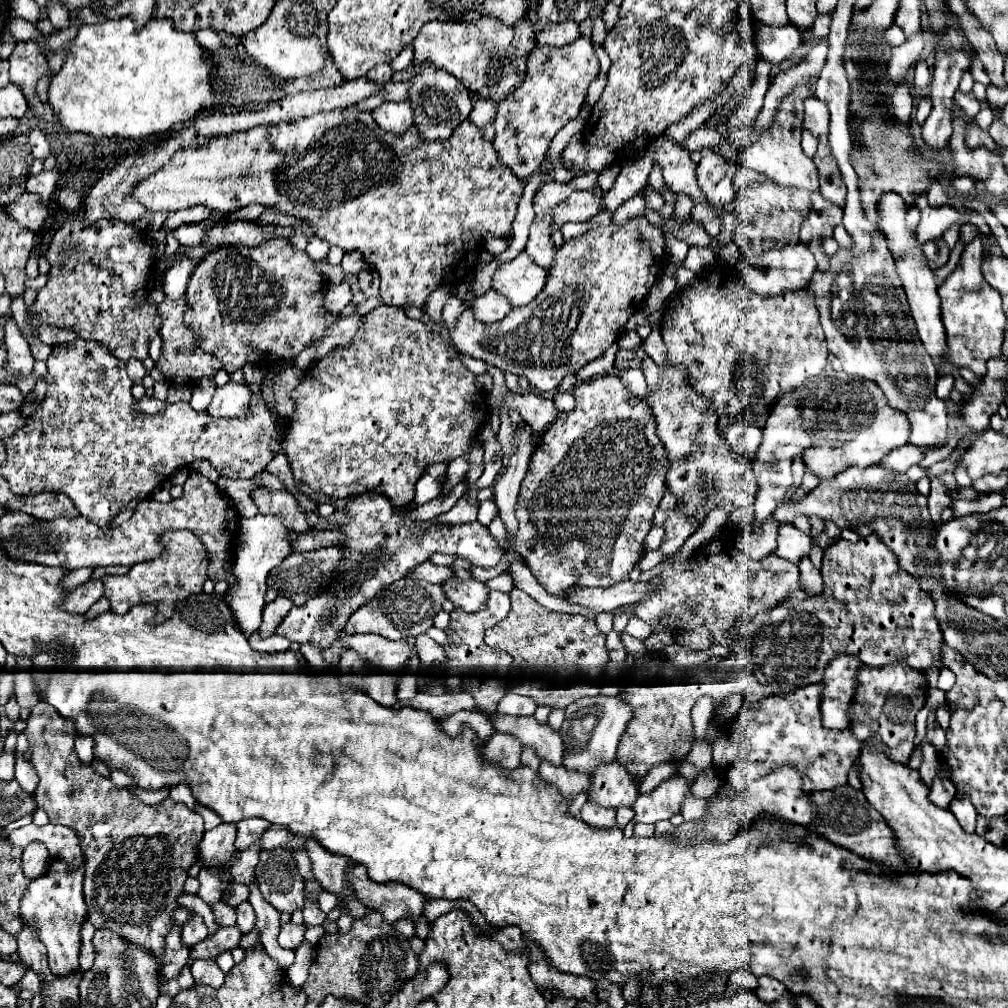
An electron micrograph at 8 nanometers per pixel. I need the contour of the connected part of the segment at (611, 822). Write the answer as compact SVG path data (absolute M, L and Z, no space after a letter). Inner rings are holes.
M589 800L581 810L581 818L591 826L611 828L615 826L615 808L599 808L599 804L591 804Z

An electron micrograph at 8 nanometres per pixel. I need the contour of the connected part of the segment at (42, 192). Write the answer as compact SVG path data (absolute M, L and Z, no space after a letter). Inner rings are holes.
M43 170L37 176L29 176L27 192L39 194L43 200L49 200L57 186L57 170Z

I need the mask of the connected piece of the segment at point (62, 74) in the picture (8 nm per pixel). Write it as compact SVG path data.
M129 16L103 20L99 24L81 24L69 46L67 58L61 70L51 78L49 88L49 104L67 130L93 136L143 138L167 132L173 124L193 118L197 110L211 108L219 102L219 96L215 96L209 84L211 64L207 64L203 48L191 32L173 28L173 22L167 18L151 18L143 28L139 28Z

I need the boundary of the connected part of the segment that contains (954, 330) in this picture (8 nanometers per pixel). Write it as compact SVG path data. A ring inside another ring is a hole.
M975 238L965 246L959 264L937 290L941 298L941 318L947 332L945 358L955 366L973 370L977 376L985 374L985 362L989 358L1001 354L1003 330L1007 328L1005 314L1001 308L1001 296L985 282L981 264L983 264L983 246L981 238Z

